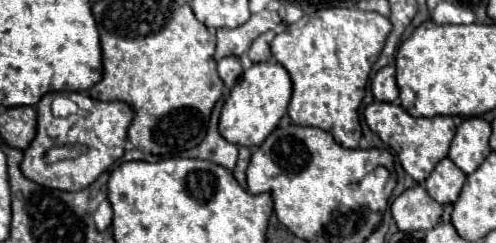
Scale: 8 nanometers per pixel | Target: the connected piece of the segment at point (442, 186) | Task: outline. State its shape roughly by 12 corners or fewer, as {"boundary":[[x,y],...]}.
{"boundary":[[450,158],[434,166],[424,188],[436,202],[452,204],[466,174]]}

